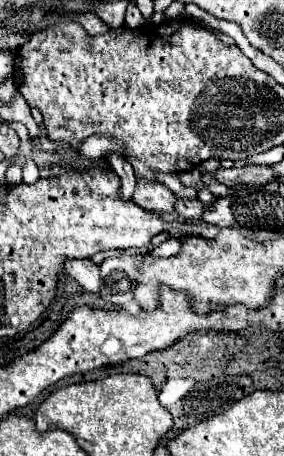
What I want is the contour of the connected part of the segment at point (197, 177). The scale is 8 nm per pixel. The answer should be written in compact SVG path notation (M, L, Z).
M192 169L192 171L188 171L188 173L182 173L180 175L180 181L186 185L186 187L194 187L194 189L206 189L206 185L204 185L204 181L202 181L202 171L200 169Z

